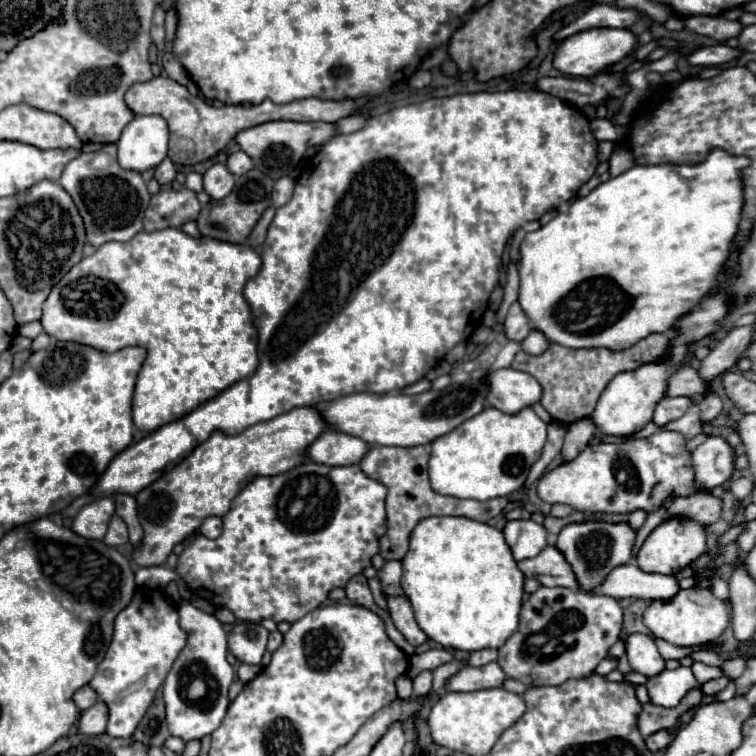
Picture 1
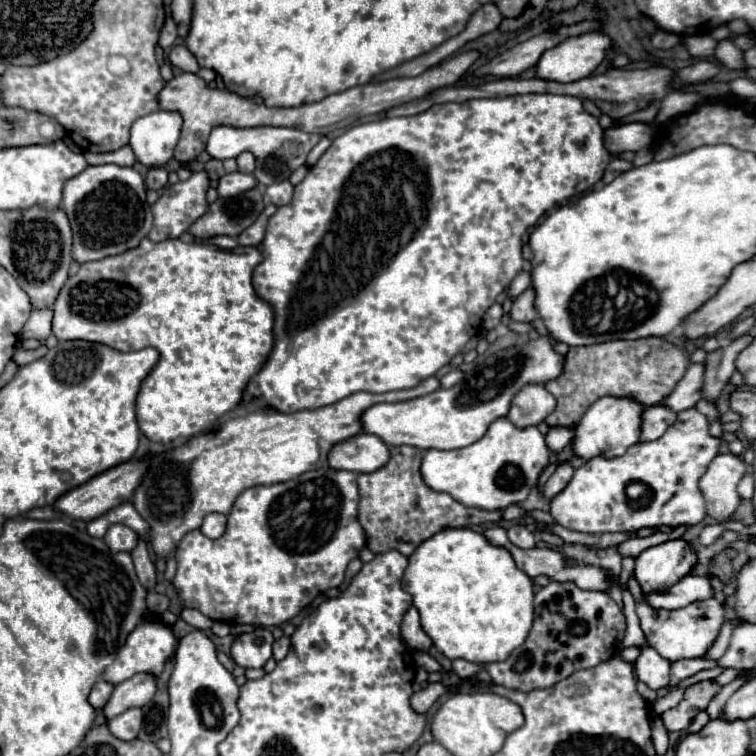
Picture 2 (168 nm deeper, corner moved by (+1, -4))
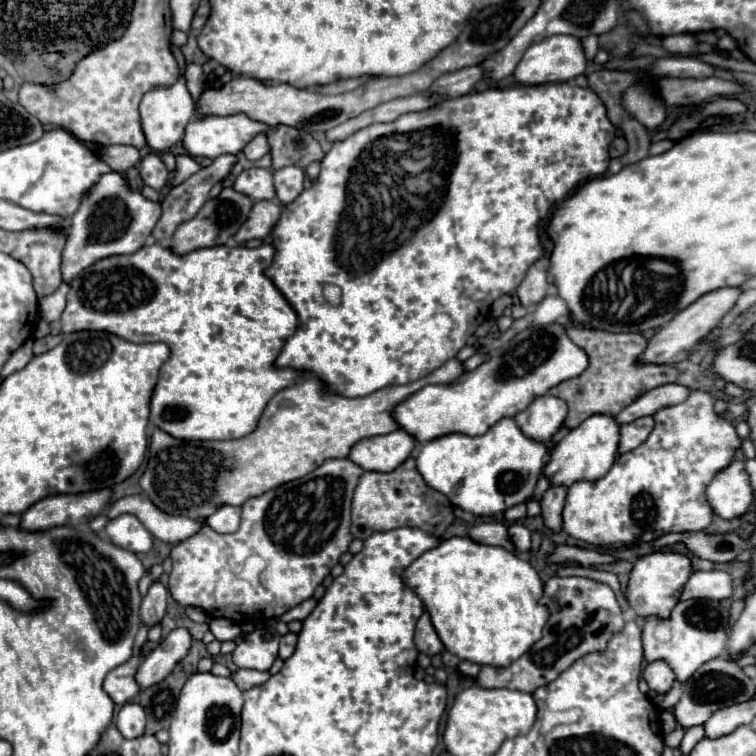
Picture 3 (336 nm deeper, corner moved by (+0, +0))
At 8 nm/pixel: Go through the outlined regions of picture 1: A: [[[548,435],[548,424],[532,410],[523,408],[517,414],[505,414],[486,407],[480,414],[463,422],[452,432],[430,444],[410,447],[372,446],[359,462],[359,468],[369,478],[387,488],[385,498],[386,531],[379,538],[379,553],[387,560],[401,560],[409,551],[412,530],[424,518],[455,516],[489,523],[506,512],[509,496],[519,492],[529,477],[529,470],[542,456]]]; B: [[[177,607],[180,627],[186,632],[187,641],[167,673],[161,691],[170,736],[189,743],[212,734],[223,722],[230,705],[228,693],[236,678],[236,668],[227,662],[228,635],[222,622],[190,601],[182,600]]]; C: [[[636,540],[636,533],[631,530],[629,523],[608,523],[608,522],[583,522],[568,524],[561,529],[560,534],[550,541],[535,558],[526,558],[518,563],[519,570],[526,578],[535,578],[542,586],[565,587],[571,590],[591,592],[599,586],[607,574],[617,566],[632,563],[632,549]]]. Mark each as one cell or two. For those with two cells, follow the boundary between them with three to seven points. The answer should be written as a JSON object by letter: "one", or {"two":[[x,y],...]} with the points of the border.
{"A":{"two":[[431,443],[427,472],[429,485],[435,491],[480,500],[507,497]]},"B":"one","C":{"two":[[554,540],[556,547],[571,566],[580,588]]}}

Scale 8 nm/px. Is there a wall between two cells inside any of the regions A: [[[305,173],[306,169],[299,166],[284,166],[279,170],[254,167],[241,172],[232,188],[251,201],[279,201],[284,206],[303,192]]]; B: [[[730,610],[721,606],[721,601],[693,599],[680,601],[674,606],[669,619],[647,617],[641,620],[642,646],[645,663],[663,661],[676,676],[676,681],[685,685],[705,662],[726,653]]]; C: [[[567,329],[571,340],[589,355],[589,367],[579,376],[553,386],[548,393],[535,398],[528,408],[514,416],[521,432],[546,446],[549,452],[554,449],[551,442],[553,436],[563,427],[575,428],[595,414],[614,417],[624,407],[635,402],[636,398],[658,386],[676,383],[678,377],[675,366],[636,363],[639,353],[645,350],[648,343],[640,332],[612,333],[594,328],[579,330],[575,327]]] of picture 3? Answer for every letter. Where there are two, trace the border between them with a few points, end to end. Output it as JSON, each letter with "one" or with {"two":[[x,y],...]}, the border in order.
{"A":{"two":[[274,170],[273,184],[276,200]]},"B":"one","C":{"two":[[547,393],[559,397],[566,404],[567,412],[563,422],[564,426]]}}

